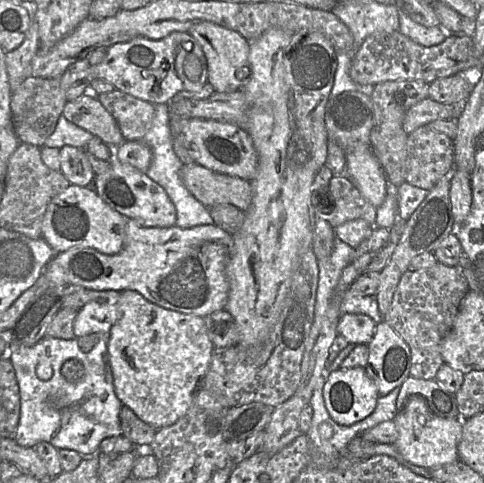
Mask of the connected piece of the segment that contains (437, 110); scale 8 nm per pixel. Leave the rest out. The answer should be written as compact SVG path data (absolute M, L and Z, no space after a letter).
M429 97L422 99L408 109L403 122L404 131L410 134L417 128L435 120L458 119L464 105L463 102L443 104Z

